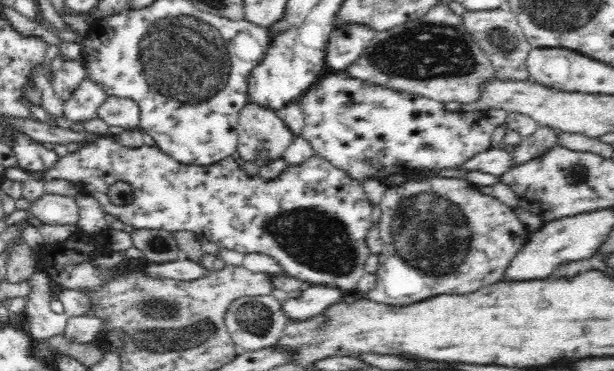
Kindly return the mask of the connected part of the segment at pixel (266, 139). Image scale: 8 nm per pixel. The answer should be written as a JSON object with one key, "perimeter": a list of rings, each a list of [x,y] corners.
{"perimeter":[[[248,103],[239,114],[238,153],[244,162],[261,167],[277,159],[283,159],[284,151],[293,141],[294,135],[287,124],[271,109]]]}

